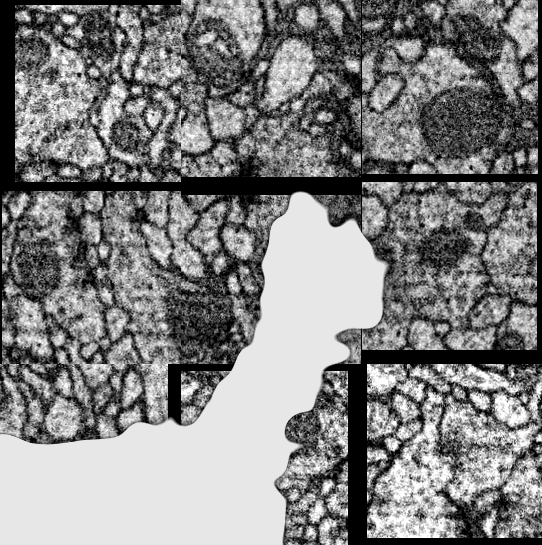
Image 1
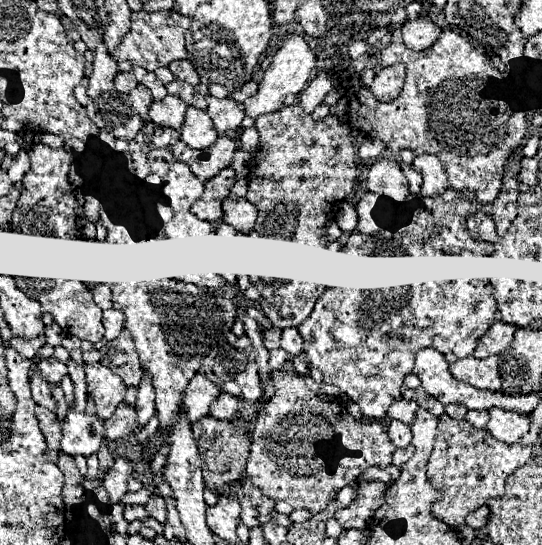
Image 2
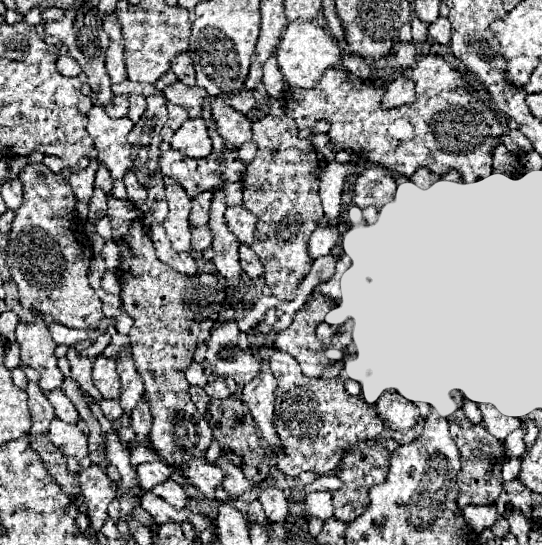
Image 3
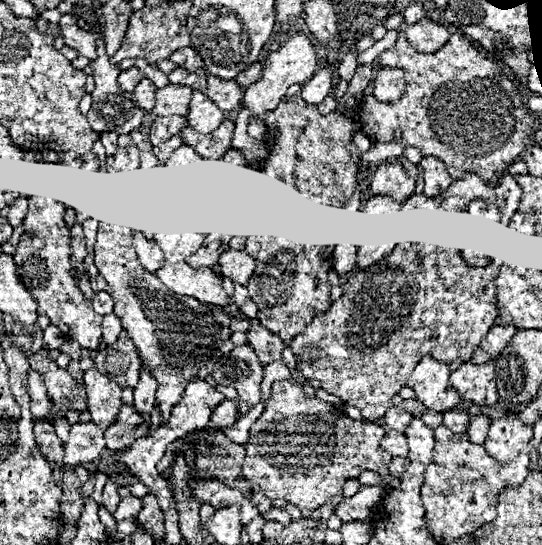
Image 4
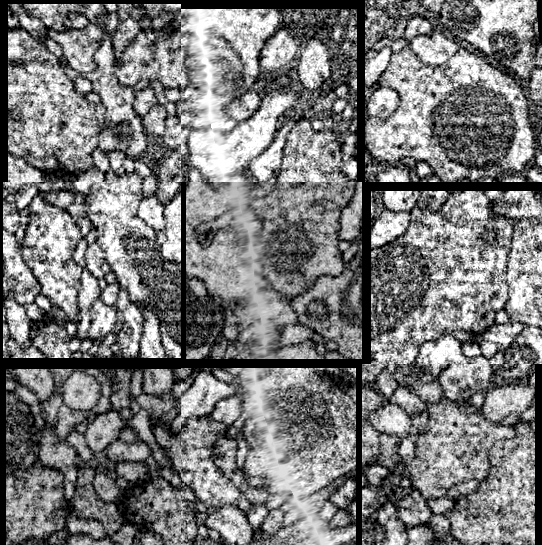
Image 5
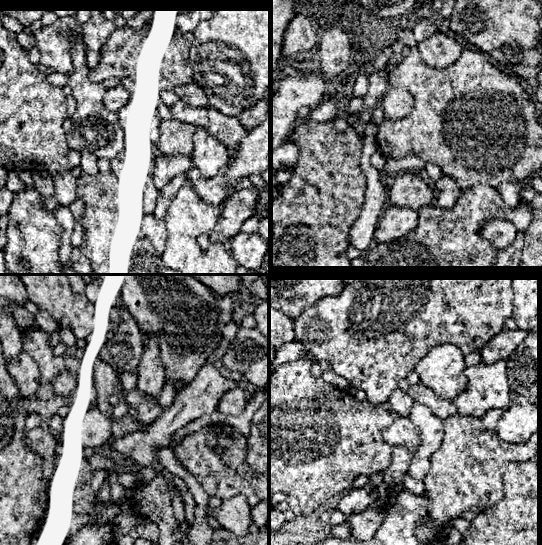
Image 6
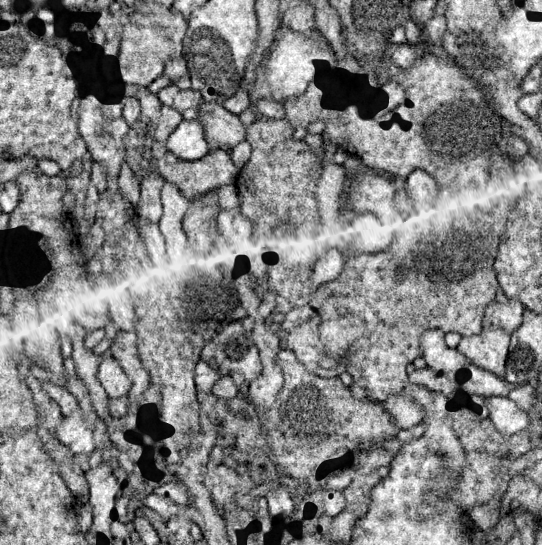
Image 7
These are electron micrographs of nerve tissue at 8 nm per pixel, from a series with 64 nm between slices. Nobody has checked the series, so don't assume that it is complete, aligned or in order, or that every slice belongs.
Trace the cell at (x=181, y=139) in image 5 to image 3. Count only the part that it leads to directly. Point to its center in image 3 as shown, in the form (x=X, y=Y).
(x=178, y=116)

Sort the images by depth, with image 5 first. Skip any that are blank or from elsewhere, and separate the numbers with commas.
5, 6, 4, 2, 1, 7, 3

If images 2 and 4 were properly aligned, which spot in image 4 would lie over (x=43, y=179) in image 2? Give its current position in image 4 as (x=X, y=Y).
(x=41, y=223)

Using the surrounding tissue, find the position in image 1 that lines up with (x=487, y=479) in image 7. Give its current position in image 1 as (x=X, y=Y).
(x=486, y=474)

